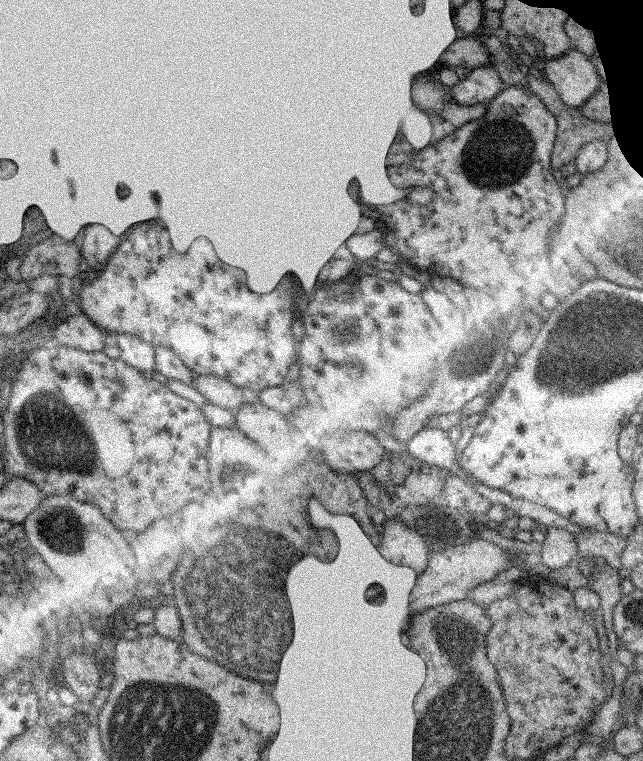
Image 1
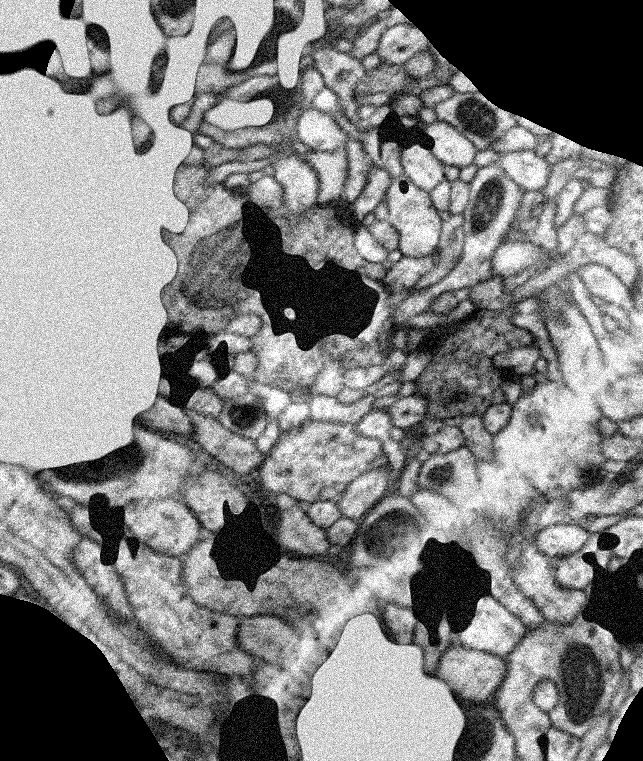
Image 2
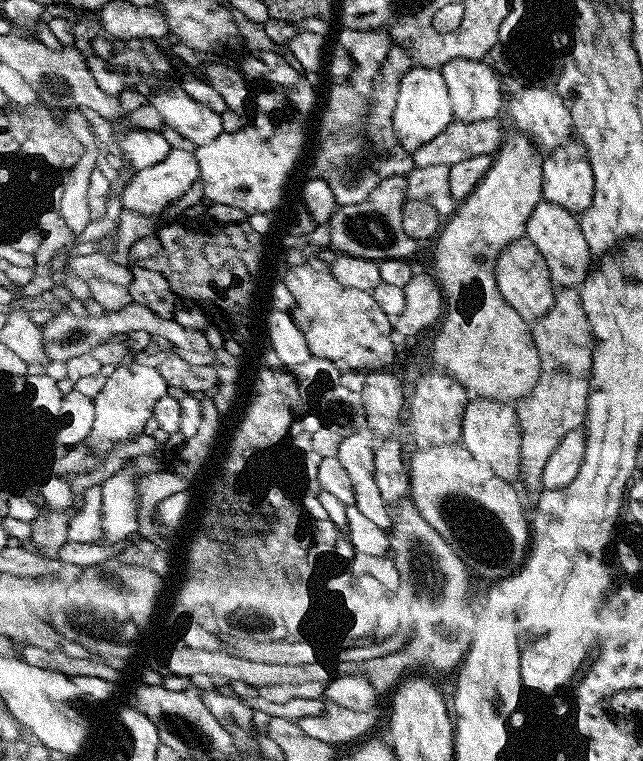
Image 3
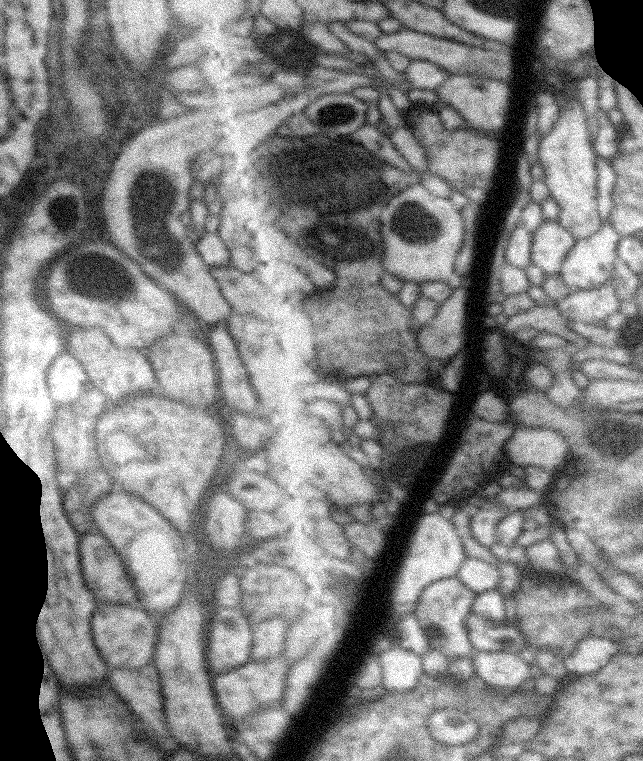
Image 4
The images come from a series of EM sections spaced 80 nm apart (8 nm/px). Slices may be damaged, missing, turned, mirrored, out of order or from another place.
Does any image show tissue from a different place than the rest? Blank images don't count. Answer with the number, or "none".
1

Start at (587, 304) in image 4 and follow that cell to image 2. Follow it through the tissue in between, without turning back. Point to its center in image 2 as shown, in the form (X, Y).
(528, 170)

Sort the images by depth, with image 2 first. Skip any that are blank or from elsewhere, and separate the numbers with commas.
2, 3, 4

